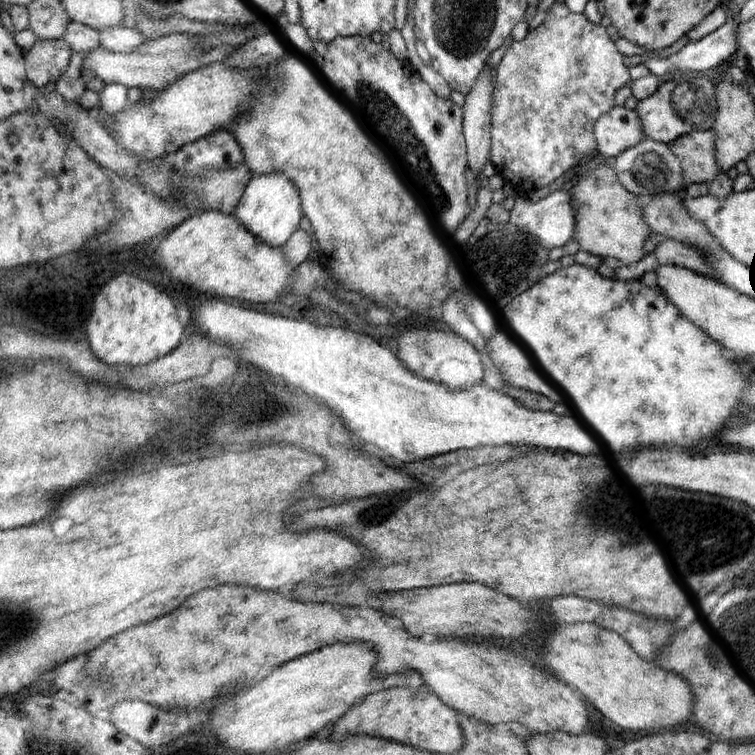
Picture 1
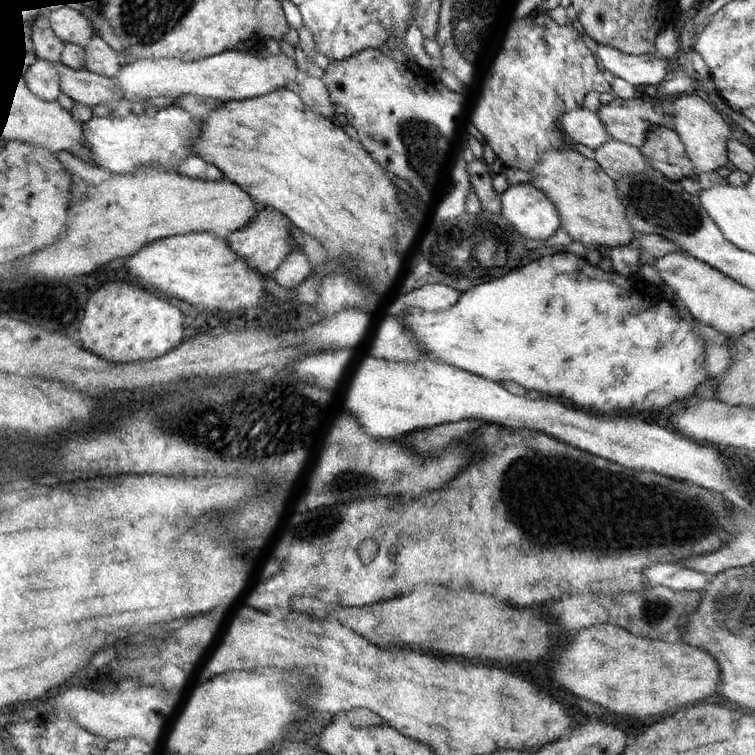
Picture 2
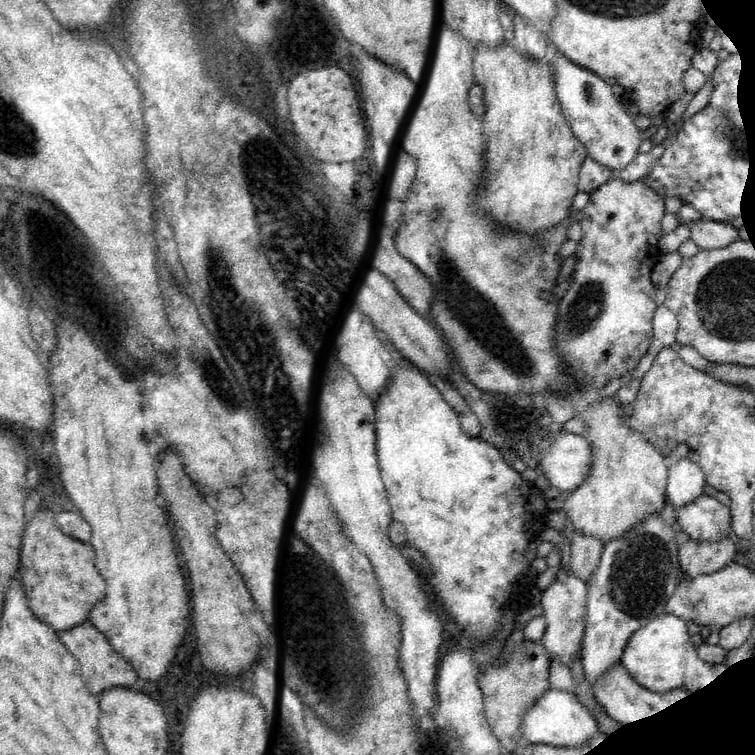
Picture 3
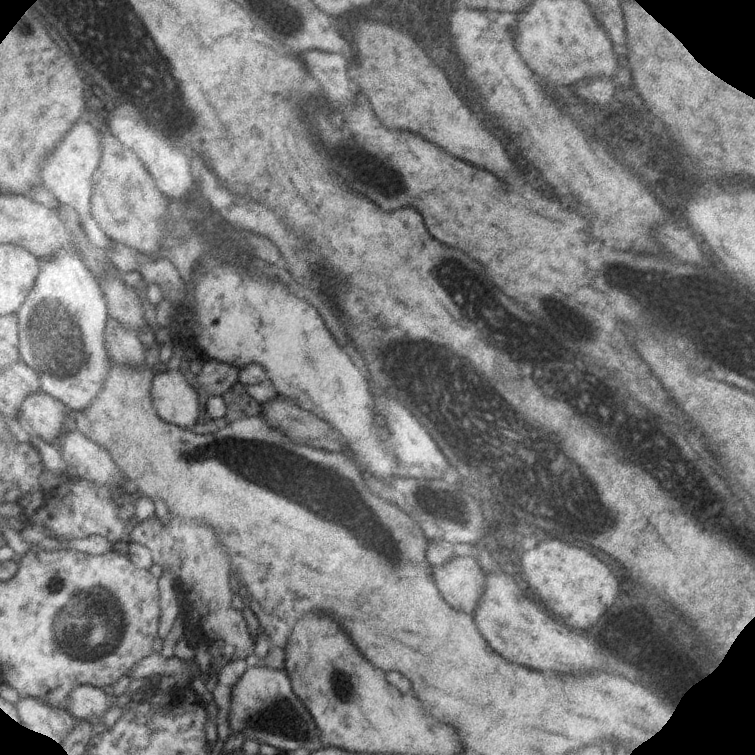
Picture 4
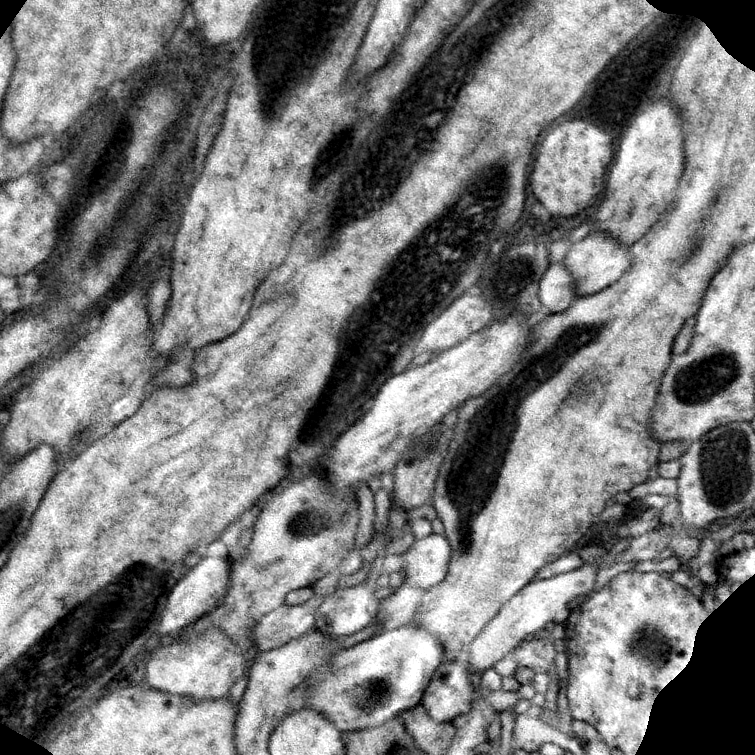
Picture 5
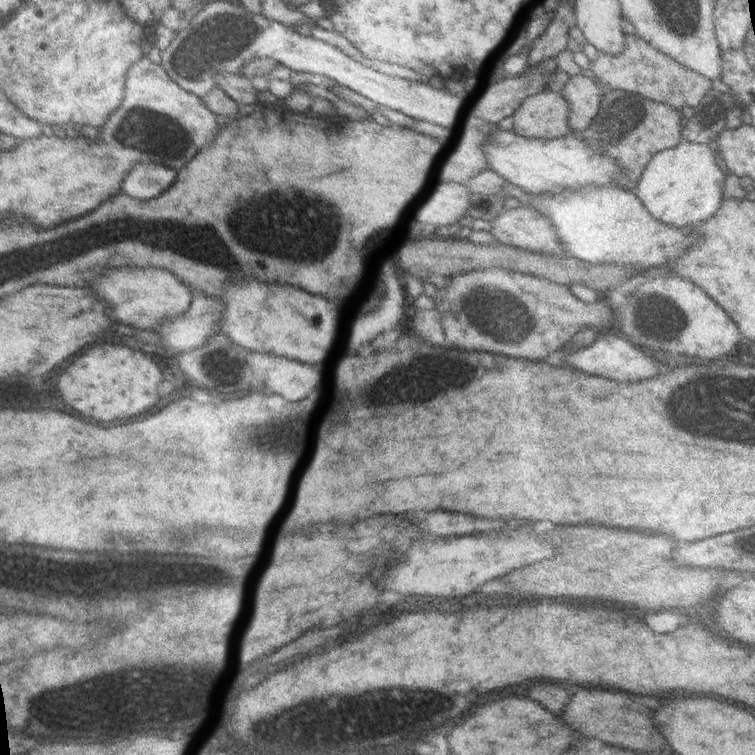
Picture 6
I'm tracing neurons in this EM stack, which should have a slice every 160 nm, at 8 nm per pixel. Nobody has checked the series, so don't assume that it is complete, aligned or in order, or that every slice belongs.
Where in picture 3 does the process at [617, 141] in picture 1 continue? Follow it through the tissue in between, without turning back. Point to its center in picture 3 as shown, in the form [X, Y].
[686, 482]

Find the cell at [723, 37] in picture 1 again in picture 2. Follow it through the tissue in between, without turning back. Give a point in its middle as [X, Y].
[641, 72]

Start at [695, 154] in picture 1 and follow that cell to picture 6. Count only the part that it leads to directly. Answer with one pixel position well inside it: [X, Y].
[584, 96]

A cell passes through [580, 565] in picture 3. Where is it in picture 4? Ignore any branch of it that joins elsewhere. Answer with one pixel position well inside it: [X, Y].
[123, 345]

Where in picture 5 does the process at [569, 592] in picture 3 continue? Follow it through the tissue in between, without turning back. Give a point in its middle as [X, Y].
[343, 612]

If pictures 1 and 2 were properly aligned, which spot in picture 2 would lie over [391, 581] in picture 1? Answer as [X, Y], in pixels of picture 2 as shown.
[360, 593]

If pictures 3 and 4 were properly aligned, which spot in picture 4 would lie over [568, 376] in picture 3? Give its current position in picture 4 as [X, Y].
[198, 470]

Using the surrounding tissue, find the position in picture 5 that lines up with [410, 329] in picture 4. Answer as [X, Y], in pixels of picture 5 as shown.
[327, 348]

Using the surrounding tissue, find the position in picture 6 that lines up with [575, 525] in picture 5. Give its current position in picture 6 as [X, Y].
[372, 134]

